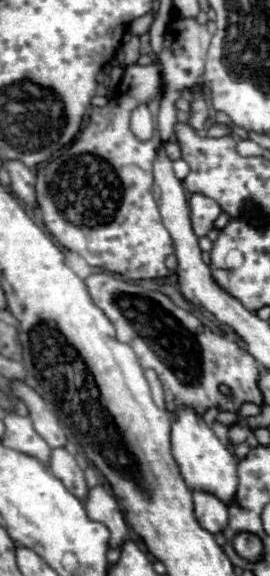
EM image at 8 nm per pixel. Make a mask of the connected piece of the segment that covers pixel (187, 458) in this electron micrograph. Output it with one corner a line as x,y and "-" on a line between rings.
176,411
178,419
172,425
172,455
178,463
180,475
192,491
204,491
216,495
224,505
234,503
236,489
238,489
238,475
236,465
238,459
230,451
228,445
222,445
214,431
202,421
196,411

